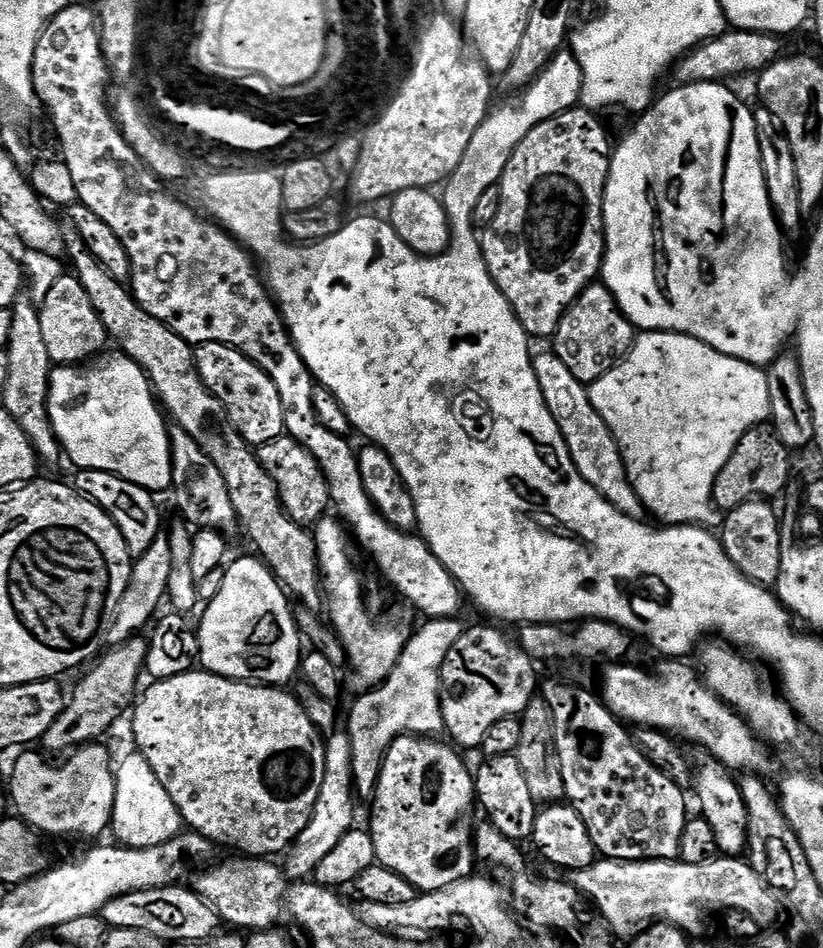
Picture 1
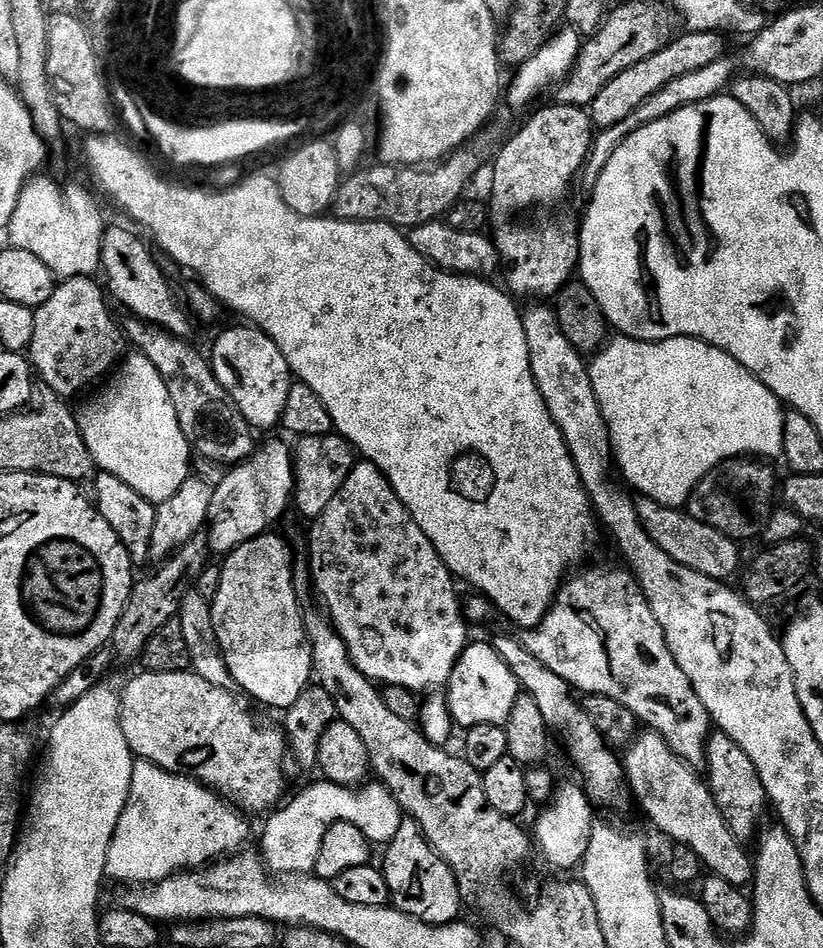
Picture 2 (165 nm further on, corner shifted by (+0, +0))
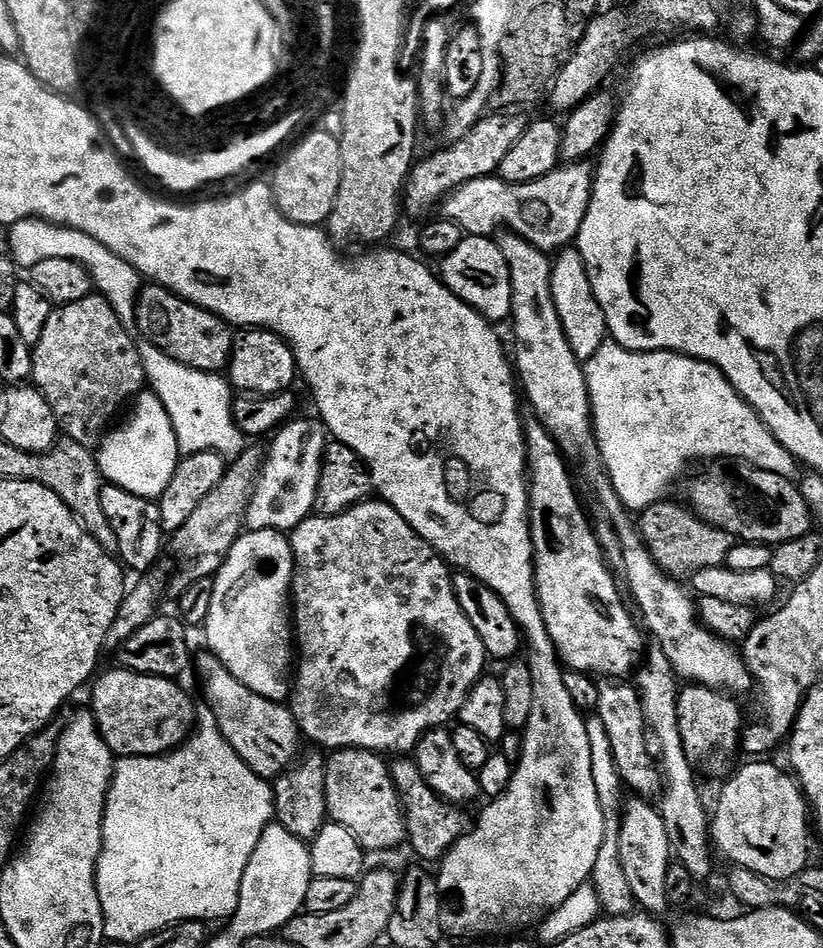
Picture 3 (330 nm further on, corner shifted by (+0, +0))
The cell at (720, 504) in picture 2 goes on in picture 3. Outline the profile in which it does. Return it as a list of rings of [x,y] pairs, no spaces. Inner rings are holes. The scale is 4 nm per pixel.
[[[665,498],[639,513],[640,537],[644,539],[648,553],[673,578],[688,578],[698,570],[725,567],[734,543],[733,536],[722,528],[716,528],[709,520],[703,520],[691,507],[681,504]]]

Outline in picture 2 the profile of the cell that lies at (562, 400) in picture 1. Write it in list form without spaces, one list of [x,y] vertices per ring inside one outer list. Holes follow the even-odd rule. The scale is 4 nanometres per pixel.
[[[644,498],[639,501],[638,513],[640,515],[640,524],[644,527],[646,534],[650,536],[661,550],[666,554],[670,554],[670,558],[674,558],[674,562],[678,562],[698,574],[706,574],[706,578],[714,578],[715,580],[723,580],[725,582],[731,581],[730,578],[736,571],[736,575],[741,571],[741,545],[737,541],[731,540],[726,534],[722,534],[718,530],[698,522],[693,516],[689,516],[687,511],[678,508],[663,508],[658,502]]]

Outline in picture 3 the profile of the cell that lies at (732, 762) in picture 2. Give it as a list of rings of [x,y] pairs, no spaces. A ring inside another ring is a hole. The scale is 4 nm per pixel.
[[[689,683],[680,688],[678,706],[678,730],[682,730],[682,750],[686,750],[686,758],[693,766],[700,764],[716,764],[719,760],[728,760],[741,747],[742,733],[746,727],[746,719],[740,713],[739,699],[729,693],[715,688],[707,688],[705,684]]]

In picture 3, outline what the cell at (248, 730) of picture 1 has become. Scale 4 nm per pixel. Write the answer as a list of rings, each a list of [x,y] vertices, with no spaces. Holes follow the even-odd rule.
[[[117,667],[91,685],[90,711],[96,717],[102,738],[117,757],[162,756],[176,751],[194,731],[198,708],[179,688],[175,679],[147,676]]]

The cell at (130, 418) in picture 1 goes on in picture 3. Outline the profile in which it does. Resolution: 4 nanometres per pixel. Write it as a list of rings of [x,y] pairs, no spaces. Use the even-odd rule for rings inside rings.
[[[141,392],[131,408],[128,421],[121,428],[113,427],[98,445],[100,474],[107,483],[130,490],[130,494],[156,500],[166,486],[170,486],[170,478],[174,478],[174,470],[180,465],[182,453],[178,438],[170,422],[170,414],[166,414],[166,406],[162,406],[155,392]]]

